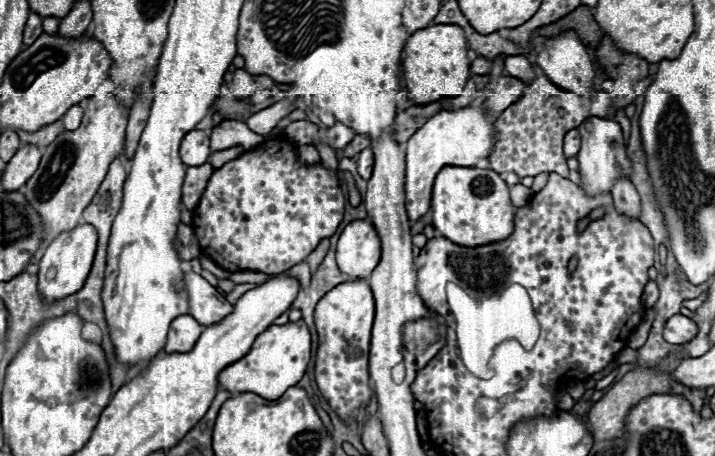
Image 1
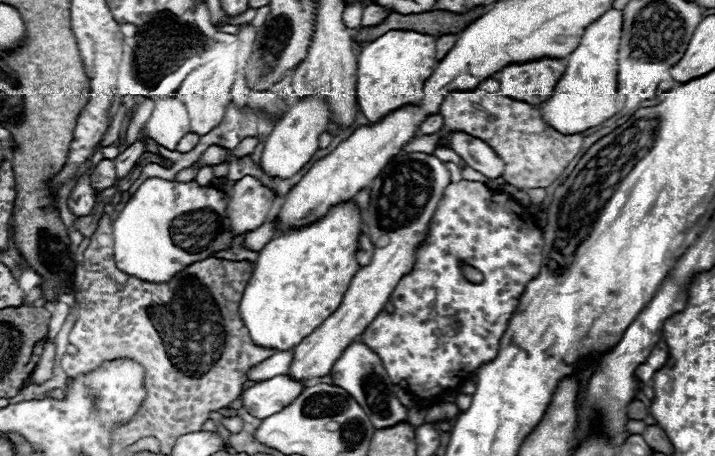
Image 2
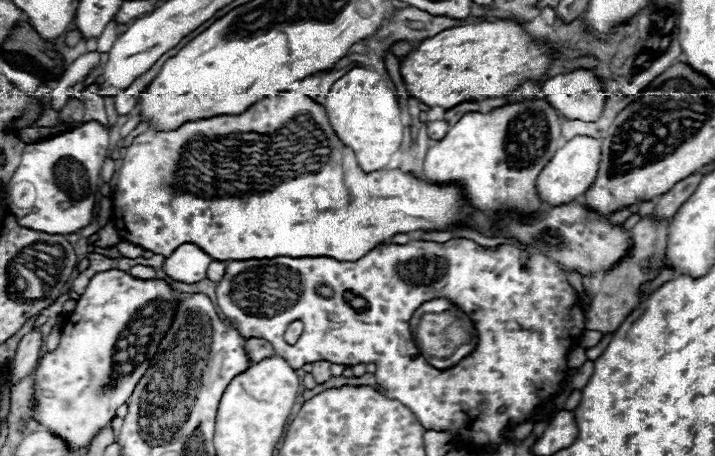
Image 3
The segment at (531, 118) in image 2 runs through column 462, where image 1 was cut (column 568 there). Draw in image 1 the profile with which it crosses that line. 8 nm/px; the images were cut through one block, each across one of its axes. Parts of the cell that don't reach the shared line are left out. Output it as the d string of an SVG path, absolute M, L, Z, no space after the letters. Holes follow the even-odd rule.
M538 70L538 78L526 86L524 96L500 114L496 120L496 144L490 154L490 168L498 174L516 172L520 178L538 176L540 172L556 172L568 176L566 158L562 154L562 138L566 132L574 130L588 116L605 118L610 114L612 98L608 94L608 103L598 103L598 91L593 89L588 96L576 96L562 92L550 84L550 80ZM596 96L596 98L594 98ZM597 100L597 102L596 102Z

